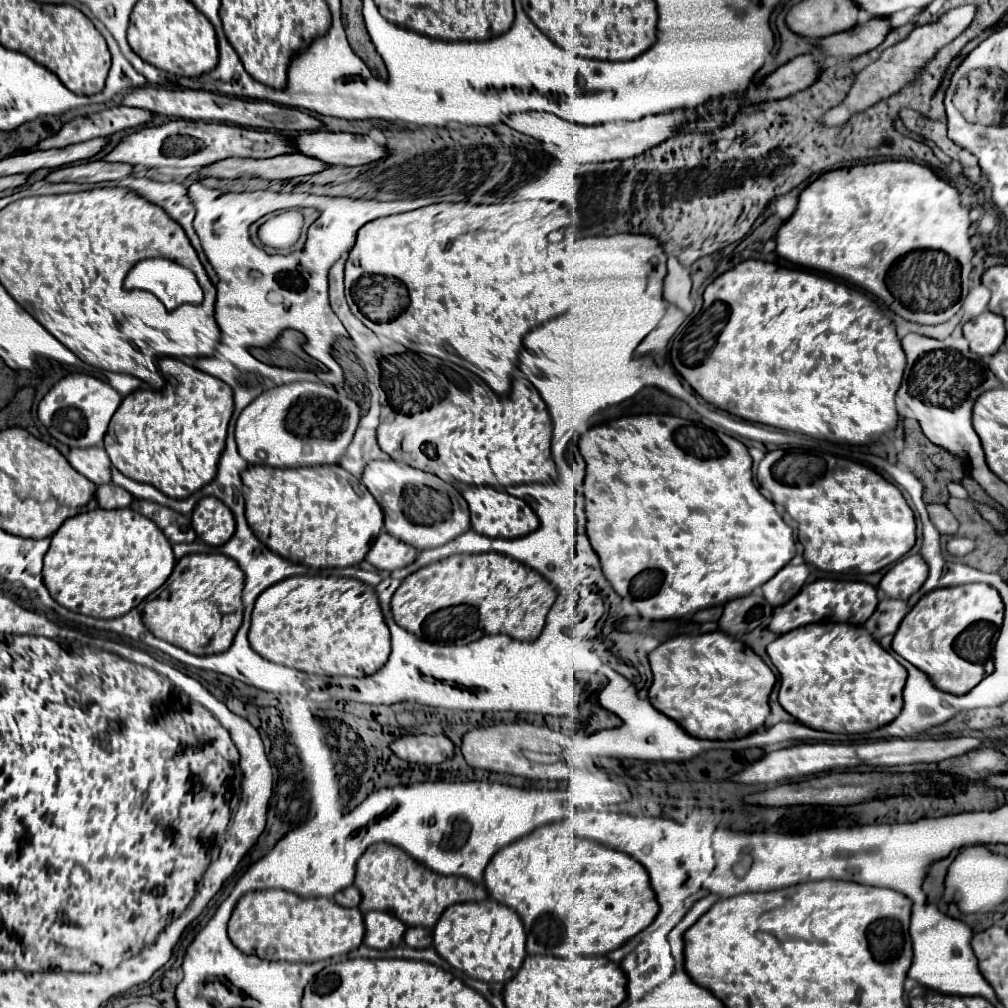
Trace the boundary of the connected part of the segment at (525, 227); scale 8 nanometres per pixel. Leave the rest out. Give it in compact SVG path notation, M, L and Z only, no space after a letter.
M523 200L523 202L495 204L495 206L487 206L487 204L479 204L479 206L475 206L475 204L465 204L465 202L461 202L461 204L449 204L449 202L445 202L445 204L443 204L443 202L441 202L441 204L433 204L433 206L425 206L425 208L417 208L417 210L405 212L405 214L395 214L395 216L389 216L389 218L377 218L377 220L373 220L373 222L365 224L365 226L359 230L357 242L355 242L353 250L349 252L349 258L347 258L347 264L345 264L345 296L347 296L347 304L349 304L351 312L353 312L353 314L355 314L367 328L371 328L375 334L387 336L387 338L391 338L391 340L403 344L405 348L409 348L409 350L413 350L413 352L421 352L421 354L429 354L429 356L437 356L437 358L441 358L441 360L449 360L449 362L453 362L453 364L459 364L461 368L467 368L467 370L471 370L473 374L477 374L481 380L485 380L487 386L489 386L493 392L497 392L497 394L505 394L505 392L509 390L509 386L511 386L511 372L513 372L513 368L517 366L523 336L525 336L531 328L535 328L535 326L539 326L539 324L543 324L543 322L547 322L547 320L551 320L551 318L561 316L563 312L567 312L567 304L565 304L565 296L563 296L563 294L565 294L565 282L561 282L561 280L563 280L563 278L561 278L563 244L551 244L551 242L547 240L547 234L553 232L553 230L563 230L563 228L569 226L569 224L571 224L571 214L569 214L569 210L567 210L565 206L561 206L561 204L557 204L557 202L545 202L545 200Z

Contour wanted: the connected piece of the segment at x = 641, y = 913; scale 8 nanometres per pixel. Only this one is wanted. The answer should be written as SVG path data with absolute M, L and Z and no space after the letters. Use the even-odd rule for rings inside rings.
M545 824L533 834L499 850L485 868L485 888L501 904L519 914L527 932L527 954L549 956L597 956L621 948L635 934L643 932L659 914L645 868L625 852L601 846L599 842L573 834L559 834L555 824Z

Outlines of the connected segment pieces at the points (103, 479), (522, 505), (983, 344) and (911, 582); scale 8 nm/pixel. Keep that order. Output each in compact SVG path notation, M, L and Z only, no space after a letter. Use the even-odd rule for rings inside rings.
M103 446L71 448L67 460L77 472L81 472L97 486L111 482L111 460L107 452L103 452Z
M469 486L463 490L463 498L469 504L471 512L471 528L477 534L491 536L491 538L521 538L539 528L539 518L525 500L519 500L505 490L497 490L491 486Z
M983 312L975 320L963 324L963 334L969 340L971 352L977 356L993 356L1007 338L1005 318L993 312Z
M915 554L895 562L891 570L883 576L879 588L889 598L907 600L911 594L915 594L923 586L925 580L927 580L927 564L919 554Z

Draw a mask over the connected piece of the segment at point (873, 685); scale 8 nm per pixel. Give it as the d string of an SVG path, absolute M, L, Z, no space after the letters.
M839 622L807 624L771 642L767 646L767 654L781 674L779 704L793 718L797 718L809 728L825 732L841 732L841 734L871 732L875 728L889 724L893 718L897 718L897 714L903 708L901 692L905 686L907 670L889 652L885 652L863 626L839 624Z

